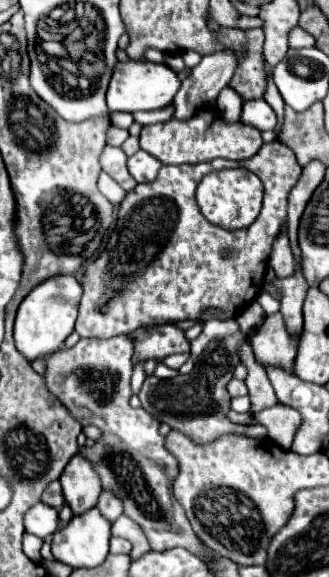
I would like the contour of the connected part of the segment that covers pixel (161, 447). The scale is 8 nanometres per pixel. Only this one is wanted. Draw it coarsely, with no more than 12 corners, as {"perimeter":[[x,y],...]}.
{"perimeter":[[131,337],[47,355],[45,383],[81,425],[79,453],[151,549],[215,553],[171,485],[161,423],[129,405]]}

